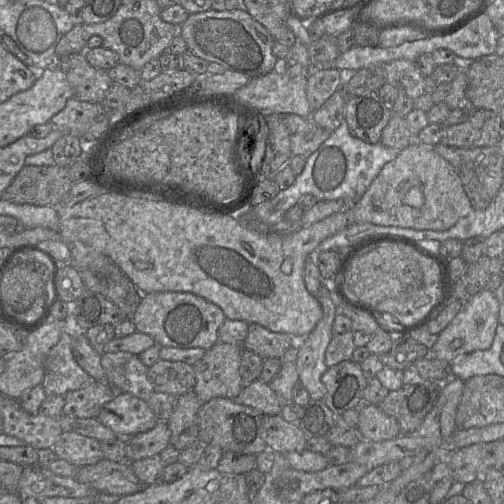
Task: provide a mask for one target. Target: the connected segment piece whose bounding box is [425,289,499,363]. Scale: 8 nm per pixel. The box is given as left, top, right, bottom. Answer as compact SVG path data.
M483 289L464 303L462 310L452 322L438 335L436 344L428 349L425 357L436 358L447 362L456 357L491 347L498 321L499 304L495 293Z

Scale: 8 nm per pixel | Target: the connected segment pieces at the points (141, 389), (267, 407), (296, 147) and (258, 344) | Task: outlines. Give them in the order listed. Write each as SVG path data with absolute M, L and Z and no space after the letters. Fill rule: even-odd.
M126 351L105 352L101 355L101 365L106 382L117 392L126 392L145 401L153 394L148 367L138 355Z
M259 379L246 384L237 396L236 401L257 410L263 415L280 415L283 406L269 384Z
M295 114L285 115L285 124L290 134L292 155L309 157L332 133L316 125L311 118Z
M251 323L242 348L251 350L263 359L267 359L279 358L285 350L295 344L296 339L288 334L272 332L259 324Z

